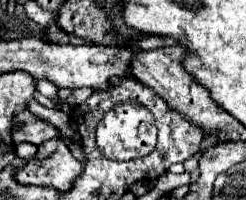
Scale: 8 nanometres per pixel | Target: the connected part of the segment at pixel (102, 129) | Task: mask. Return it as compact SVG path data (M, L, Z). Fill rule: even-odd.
M123 101L115 105L111 111L105 113L97 127L97 147L107 159L135 159L135 157L145 157L155 149L157 143L157 127L153 115L143 109L143 105L137 105L133 101Z

